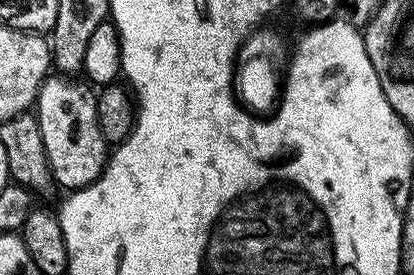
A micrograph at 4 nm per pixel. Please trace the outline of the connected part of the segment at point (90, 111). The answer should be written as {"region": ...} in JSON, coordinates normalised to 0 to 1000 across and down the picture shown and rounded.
{"region":[[[123,269],[94,316],[94,349],[80,382],[123,629],[145,687],[188,691],[215,676],[244,636],[263,578],[263,527],[234,444],[234,349],[220,331],[222,309],[198,287]]]}

